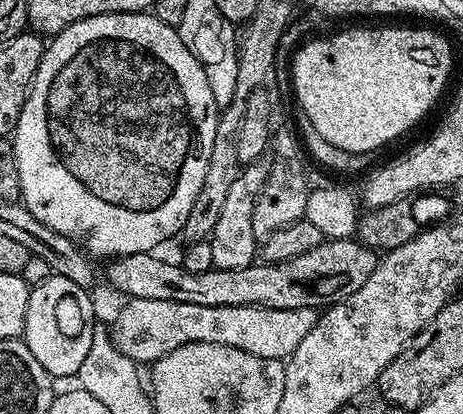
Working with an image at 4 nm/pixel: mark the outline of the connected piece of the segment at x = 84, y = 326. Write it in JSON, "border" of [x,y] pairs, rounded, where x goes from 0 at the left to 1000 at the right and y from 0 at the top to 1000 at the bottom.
{"border":[[[119,662],[63,703],[48,819],[65,855],[73,855],[82,874],[91,874],[104,906],[114,913],[162,911],[186,855],[194,855],[203,785],[199,785],[199,725],[190,713],[194,713],[192,698],[151,681],[151,671]]]}

